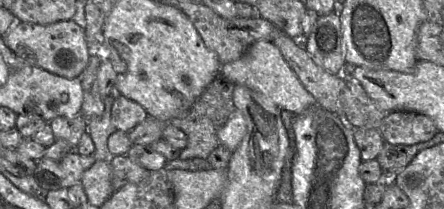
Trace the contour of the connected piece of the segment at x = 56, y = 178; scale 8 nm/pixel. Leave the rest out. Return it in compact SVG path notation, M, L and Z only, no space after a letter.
M70 152L60 160L42 158L37 160L34 177L45 190L58 190L82 183L83 173L89 169L96 159L93 155L80 155Z

